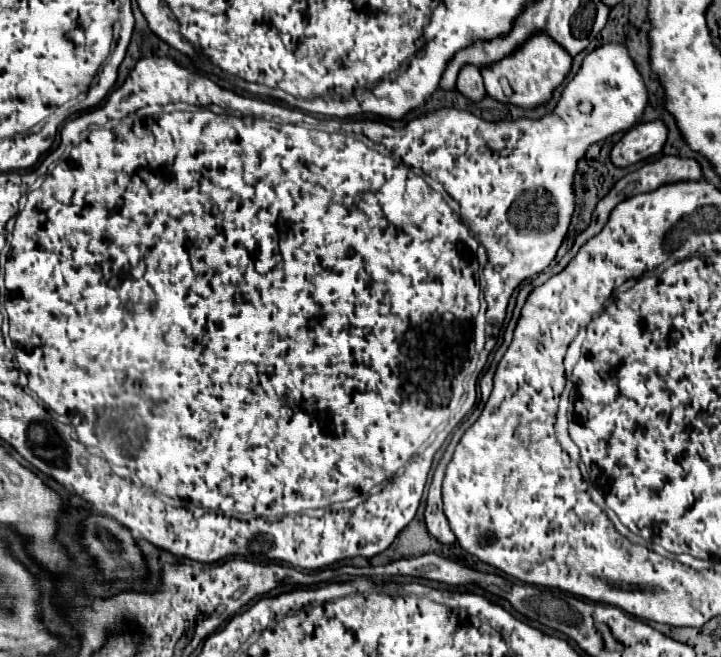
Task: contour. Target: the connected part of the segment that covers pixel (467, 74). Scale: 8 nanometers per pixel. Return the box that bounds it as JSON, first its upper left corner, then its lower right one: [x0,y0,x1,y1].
[457,66,485,102]

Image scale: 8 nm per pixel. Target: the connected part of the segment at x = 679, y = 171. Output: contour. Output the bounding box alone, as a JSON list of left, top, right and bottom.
[549,156,701,276]

